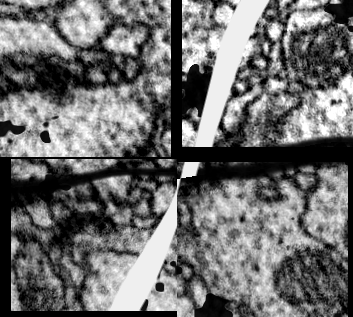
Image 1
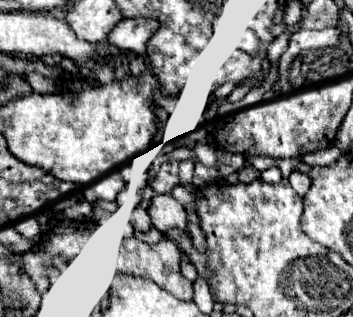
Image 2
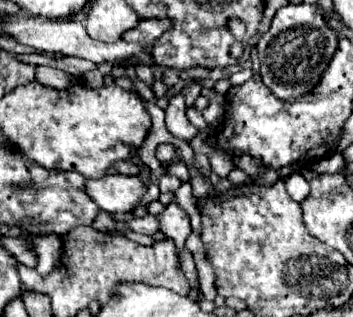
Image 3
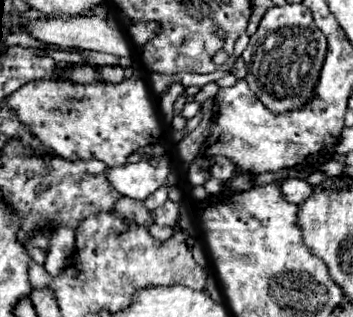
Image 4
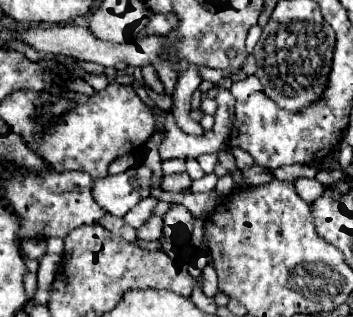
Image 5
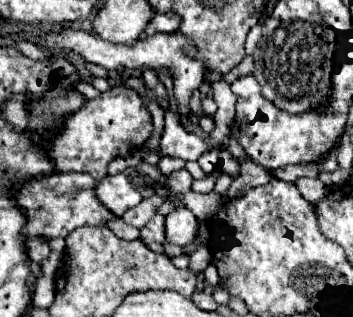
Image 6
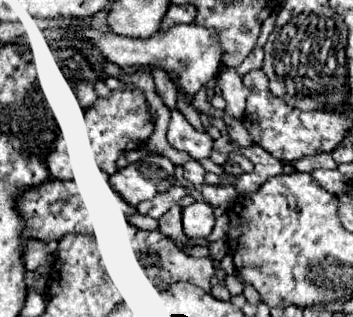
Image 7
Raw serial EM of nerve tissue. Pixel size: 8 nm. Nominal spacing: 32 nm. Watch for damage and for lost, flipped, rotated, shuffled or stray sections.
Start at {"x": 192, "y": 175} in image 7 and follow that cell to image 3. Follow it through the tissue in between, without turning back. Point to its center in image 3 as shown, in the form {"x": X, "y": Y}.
{"x": 170, "y": 183}

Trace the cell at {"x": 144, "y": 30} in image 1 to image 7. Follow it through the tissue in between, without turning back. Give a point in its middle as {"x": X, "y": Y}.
{"x": 177, "y": 15}

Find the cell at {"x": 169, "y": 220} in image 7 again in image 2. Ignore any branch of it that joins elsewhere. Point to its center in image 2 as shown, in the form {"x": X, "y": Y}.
{"x": 140, "y": 220}

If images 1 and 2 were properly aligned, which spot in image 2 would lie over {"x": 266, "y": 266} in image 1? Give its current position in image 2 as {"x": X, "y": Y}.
{"x": 267, "y": 271}

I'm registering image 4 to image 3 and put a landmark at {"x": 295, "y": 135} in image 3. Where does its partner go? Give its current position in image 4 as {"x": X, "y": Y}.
{"x": 287, "y": 144}

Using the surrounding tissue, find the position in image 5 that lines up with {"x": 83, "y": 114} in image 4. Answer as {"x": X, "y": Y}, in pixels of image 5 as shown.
{"x": 68, "y": 121}

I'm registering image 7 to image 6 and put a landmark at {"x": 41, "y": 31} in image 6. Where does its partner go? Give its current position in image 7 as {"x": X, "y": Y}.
{"x": 46, "y": 28}

